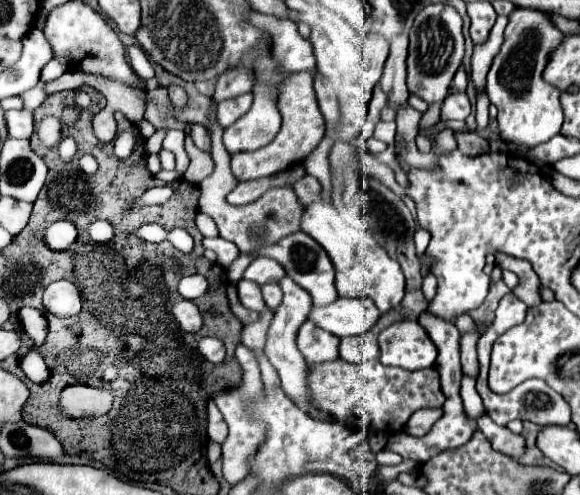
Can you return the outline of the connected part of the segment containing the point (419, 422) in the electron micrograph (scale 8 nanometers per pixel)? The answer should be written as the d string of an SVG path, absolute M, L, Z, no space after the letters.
M425 408L425 410L416 411L408 420L405 426L405 432L411 436L425 436L429 434L433 422L437 422L437 418L441 418L443 414L442 408Z

